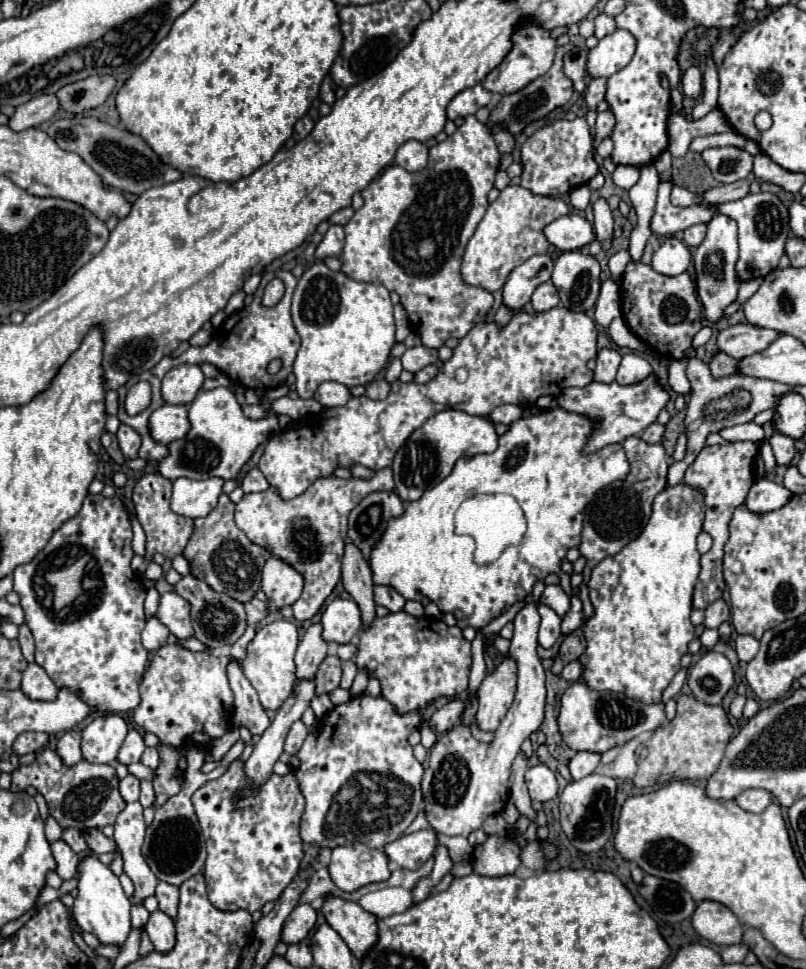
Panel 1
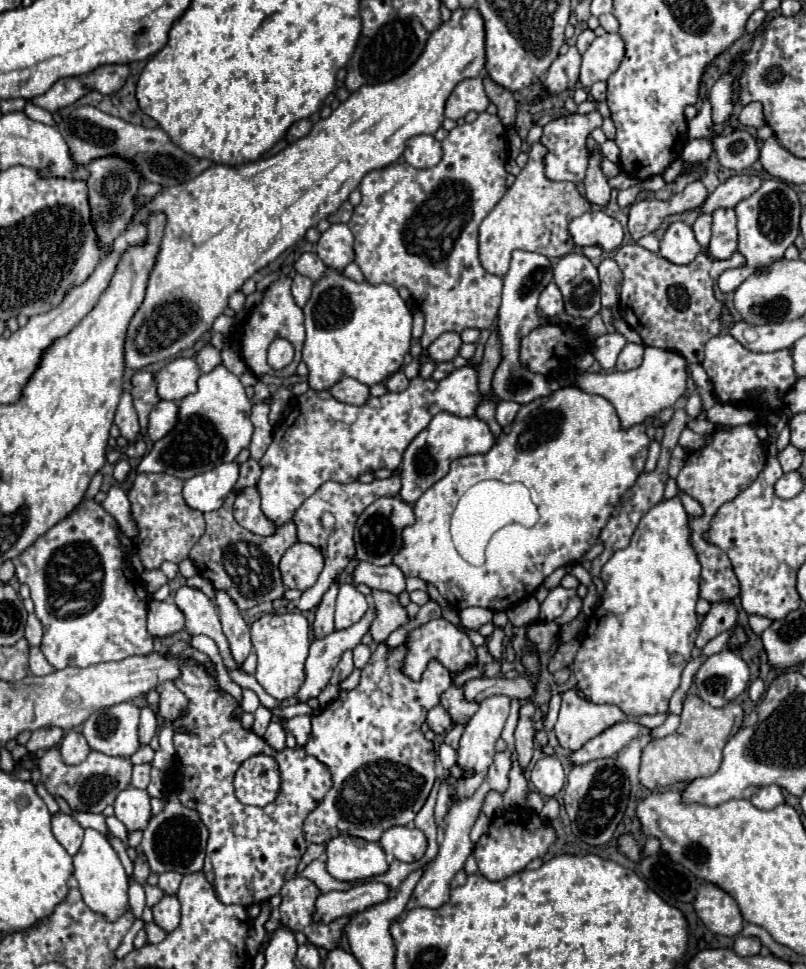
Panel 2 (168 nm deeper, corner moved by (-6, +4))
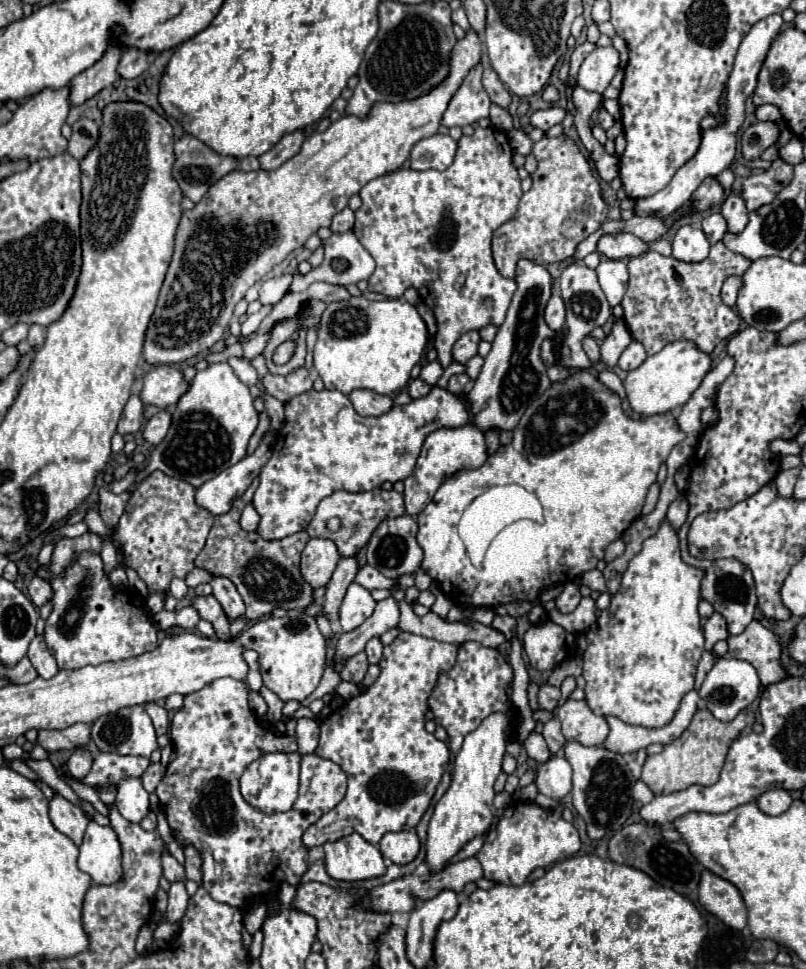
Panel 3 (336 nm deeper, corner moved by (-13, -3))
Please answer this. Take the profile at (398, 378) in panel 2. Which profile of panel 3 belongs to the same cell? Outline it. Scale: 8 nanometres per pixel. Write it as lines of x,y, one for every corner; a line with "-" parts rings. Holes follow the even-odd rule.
415,379
415,381
411,381
409,383
409,395
413,397
413,399
419,399
419,397
423,397
423,395
427,395
429,391
431,391
431,385
427,385
425,381
421,381
421,379

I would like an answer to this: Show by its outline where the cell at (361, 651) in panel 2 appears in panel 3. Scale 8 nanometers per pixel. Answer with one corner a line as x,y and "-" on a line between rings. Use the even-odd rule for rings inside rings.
379,637
369,639
367,645
365,645
365,653
369,657
369,663
377,663
381,659
381,655
383,655
383,643
381,643
381,639

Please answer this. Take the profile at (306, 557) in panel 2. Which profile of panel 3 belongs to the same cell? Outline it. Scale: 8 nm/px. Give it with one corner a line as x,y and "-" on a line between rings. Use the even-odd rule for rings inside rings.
309,539
301,555
301,573
311,587
323,587
329,583
341,555
331,539

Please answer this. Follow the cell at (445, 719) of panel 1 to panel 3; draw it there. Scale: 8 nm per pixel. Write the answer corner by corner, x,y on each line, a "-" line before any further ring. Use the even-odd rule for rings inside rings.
541,685
539,687
539,707
553,711
559,705
561,699
561,691
559,687
551,687
551,685

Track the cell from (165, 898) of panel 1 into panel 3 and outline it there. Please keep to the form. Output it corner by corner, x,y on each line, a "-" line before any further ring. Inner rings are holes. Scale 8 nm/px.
163,851
161,855
161,863
163,863
163,877
173,883
173,881
181,881
185,879
185,869
177,863
175,857
171,857
167,851

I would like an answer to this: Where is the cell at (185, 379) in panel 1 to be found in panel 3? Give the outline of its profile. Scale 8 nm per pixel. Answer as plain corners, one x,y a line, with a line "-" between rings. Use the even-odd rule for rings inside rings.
155,365
147,375
143,375
139,397
145,405
173,407
187,387
183,373
175,365

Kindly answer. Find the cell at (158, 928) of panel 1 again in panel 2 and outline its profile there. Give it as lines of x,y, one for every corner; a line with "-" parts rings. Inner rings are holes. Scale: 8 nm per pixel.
164,896
156,906
152,906
154,924
160,926
166,934
174,932
180,924
180,904
176,896

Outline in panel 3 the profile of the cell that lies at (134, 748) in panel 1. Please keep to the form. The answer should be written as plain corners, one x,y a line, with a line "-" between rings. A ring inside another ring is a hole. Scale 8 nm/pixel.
147,703
145,705
145,711
149,713
153,725
155,725
155,731
157,735
163,735
169,731
169,715
167,715
167,709
163,705
157,705
157,703

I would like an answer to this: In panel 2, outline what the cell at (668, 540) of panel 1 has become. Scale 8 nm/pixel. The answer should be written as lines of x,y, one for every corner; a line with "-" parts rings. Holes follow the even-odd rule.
674,496
656,504
640,520
630,544
616,550
604,564
600,578
606,590
572,664
578,688
592,702
612,702
632,718
668,710
668,700
678,688
684,668
672,666
668,658
672,652
680,652
688,662
698,634
694,606
700,562
688,536
692,536
688,514
680,496

